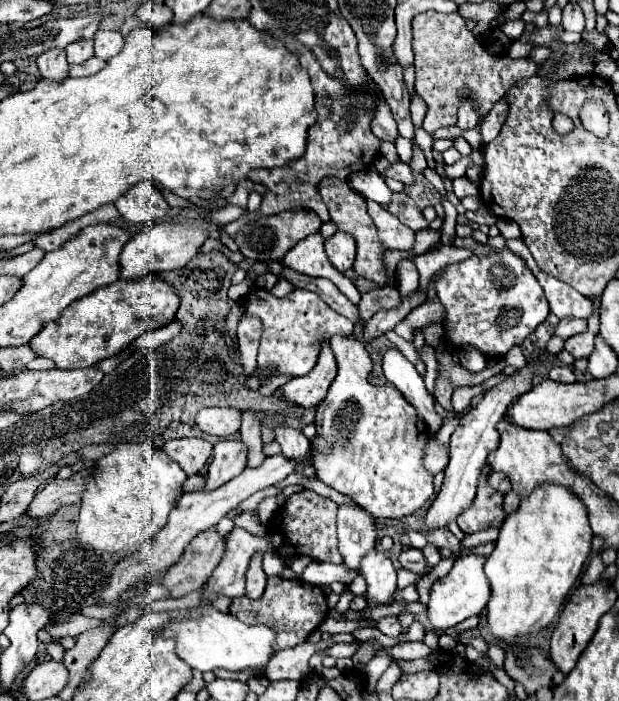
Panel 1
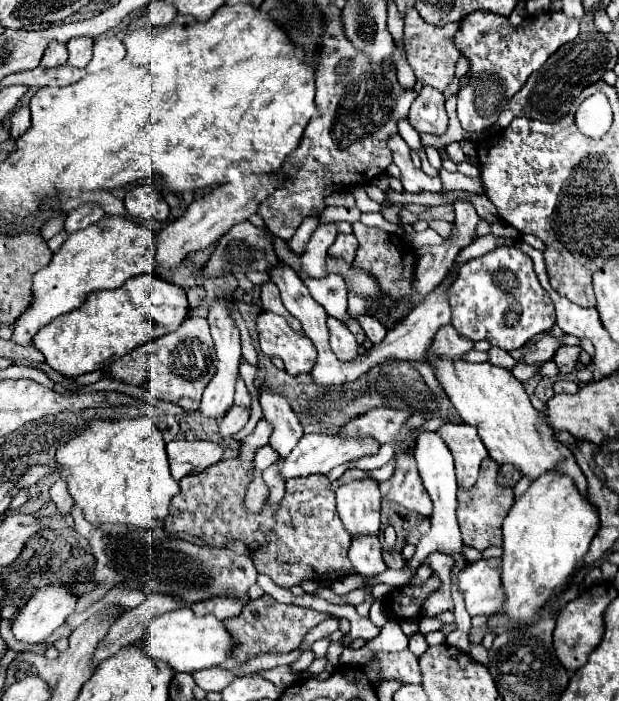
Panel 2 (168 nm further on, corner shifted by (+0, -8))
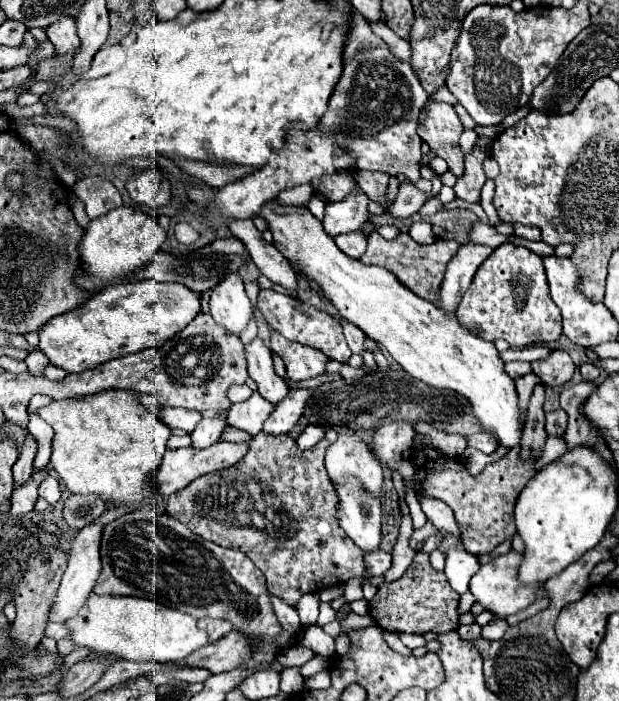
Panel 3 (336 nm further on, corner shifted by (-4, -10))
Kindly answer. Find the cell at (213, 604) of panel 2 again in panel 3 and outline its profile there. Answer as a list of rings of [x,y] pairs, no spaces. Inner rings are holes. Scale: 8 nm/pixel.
[[[201,619],[199,627],[203,627],[207,631],[209,643],[215,643],[217,639],[223,639],[233,629],[233,625],[223,621],[223,619]]]

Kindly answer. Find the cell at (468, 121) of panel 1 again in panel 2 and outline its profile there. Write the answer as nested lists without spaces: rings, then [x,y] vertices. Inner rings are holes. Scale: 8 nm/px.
[[[475,11],[467,15],[461,23],[461,29],[455,33],[457,49],[471,59],[471,69],[469,69],[471,81],[469,85],[461,87],[457,93],[457,117],[459,117],[461,127],[467,133],[481,133],[493,127],[493,123],[499,117],[499,109],[503,109],[509,103],[509,99],[521,89],[521,85],[525,85],[527,77],[533,71],[537,71],[549,59],[549,55],[553,55],[561,45],[573,41],[577,33],[579,33],[579,21],[569,19],[561,11],[545,11],[539,15],[527,15],[519,27],[511,27],[503,15],[495,15],[487,11]]]

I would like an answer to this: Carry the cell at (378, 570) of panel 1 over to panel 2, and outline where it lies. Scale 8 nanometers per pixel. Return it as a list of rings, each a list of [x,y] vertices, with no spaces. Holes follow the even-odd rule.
[[[357,537],[357,541],[353,539],[349,559],[353,563],[355,573],[363,577],[377,577],[387,569],[381,557],[381,545],[377,537]]]

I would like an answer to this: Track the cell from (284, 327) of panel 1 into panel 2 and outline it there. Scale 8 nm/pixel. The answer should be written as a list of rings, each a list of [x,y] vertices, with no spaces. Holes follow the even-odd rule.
[[[263,311],[257,317],[261,351],[267,357],[281,357],[289,375],[309,373],[315,365],[315,347],[309,337],[291,329],[283,315]]]

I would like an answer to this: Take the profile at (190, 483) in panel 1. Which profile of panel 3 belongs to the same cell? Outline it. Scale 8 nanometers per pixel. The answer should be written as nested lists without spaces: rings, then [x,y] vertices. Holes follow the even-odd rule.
[[[259,433],[253,437],[249,453],[239,463],[223,471],[201,475],[185,489],[169,495],[167,515],[175,517],[207,541],[243,551],[267,577],[269,593],[287,605],[295,605],[305,593],[321,593],[327,587],[347,583],[351,577],[363,577],[363,551],[345,535],[335,517],[337,495],[323,465],[327,447],[329,443],[321,439],[311,449],[299,449],[289,435],[275,437]],[[273,511],[281,511],[285,519],[283,527],[277,529],[279,533],[273,533]]]

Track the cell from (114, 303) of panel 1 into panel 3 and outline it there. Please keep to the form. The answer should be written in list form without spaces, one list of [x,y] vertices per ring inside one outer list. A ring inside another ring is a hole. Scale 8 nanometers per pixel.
[[[129,279],[101,289],[75,311],[57,315],[45,323],[39,331],[39,349],[49,357],[51,365],[67,373],[83,373],[121,355],[163,345],[185,329],[199,311],[199,295],[181,283]]]

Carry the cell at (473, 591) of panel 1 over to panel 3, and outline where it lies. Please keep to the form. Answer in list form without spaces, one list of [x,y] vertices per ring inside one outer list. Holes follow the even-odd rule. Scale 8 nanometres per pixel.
[[[509,551],[505,555],[495,557],[493,561],[481,565],[481,569],[471,579],[469,589],[475,595],[475,599],[497,617],[507,617],[507,615],[513,615],[513,613],[527,609],[537,599],[537,593],[541,591],[541,587],[525,587],[523,583],[517,581],[517,567],[519,565],[521,565],[521,553]]]

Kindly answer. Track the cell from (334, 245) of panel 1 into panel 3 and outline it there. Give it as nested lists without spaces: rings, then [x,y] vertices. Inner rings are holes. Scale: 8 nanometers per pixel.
[[[359,231],[357,233],[341,233],[341,235],[335,237],[335,243],[345,255],[359,259],[365,253],[365,247],[367,247],[367,235],[359,233]]]

